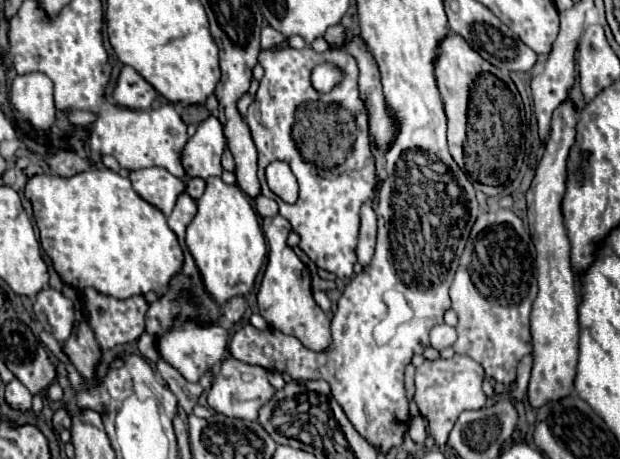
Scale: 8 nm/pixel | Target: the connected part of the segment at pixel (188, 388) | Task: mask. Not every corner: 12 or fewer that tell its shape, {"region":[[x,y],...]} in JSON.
{"region":[[163,359],[157,373],[177,397],[179,407],[191,415],[193,407],[214,381],[207,371],[199,383],[189,383]]}

